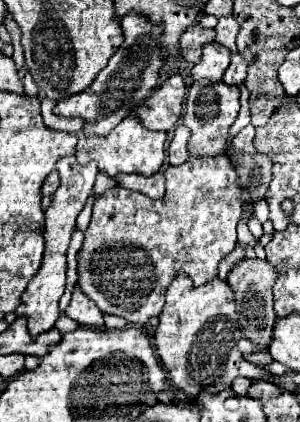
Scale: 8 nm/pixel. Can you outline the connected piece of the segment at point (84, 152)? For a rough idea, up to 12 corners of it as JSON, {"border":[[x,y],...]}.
{"border":[[44,97],[44,125],[78,137],[76,161],[154,175],[166,133],[126,117],[108,135],[88,137],[82,121],[56,117]]}

